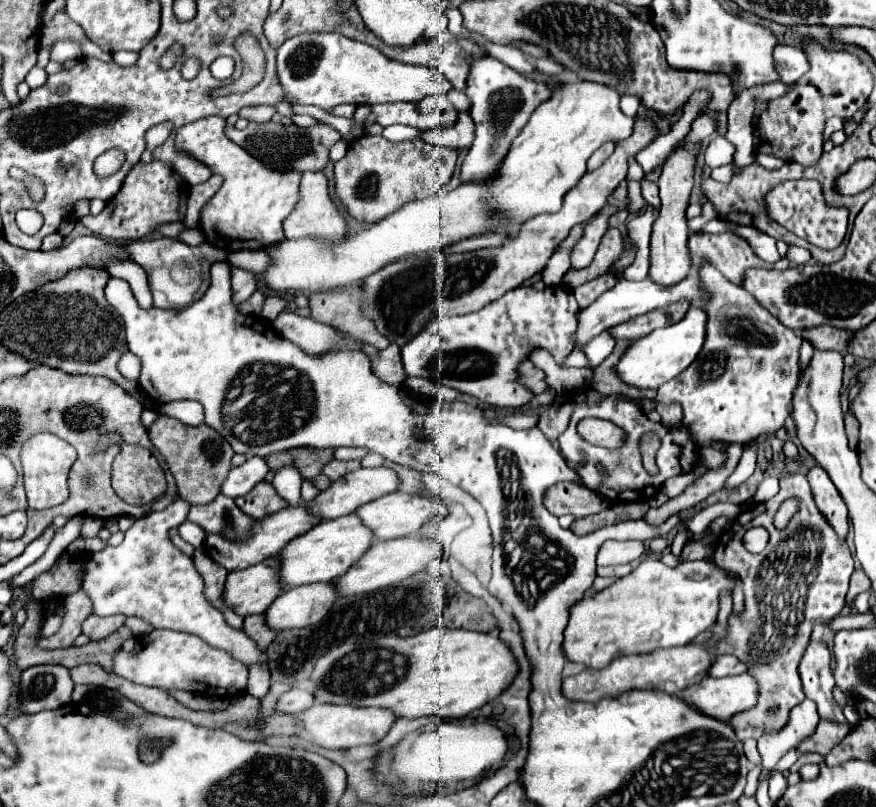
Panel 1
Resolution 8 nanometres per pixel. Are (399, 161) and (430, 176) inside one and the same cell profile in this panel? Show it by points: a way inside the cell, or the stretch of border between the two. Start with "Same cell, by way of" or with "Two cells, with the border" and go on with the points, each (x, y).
Same cell, by way of (412, 171)

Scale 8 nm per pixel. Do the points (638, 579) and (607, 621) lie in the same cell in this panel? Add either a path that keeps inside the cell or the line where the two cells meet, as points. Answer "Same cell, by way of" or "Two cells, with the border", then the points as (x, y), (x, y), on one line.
Same cell, by way of (610, 622)

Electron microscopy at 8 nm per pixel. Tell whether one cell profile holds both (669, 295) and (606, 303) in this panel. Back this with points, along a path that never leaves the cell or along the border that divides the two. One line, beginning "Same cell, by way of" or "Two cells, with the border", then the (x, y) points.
Same cell, by way of (637, 297)

